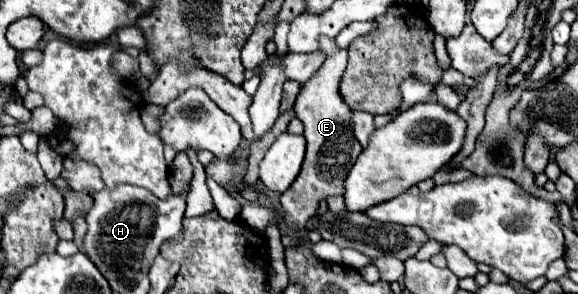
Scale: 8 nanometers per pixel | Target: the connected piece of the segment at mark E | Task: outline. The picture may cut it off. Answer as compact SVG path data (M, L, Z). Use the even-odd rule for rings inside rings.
M321 36L319 50L325 54L325 62L301 86L301 92L295 102L295 114L297 118L301 118L305 126L307 154L297 180L287 188L285 194L281 194L283 222L289 232L305 230L305 222L317 210L321 198L343 192L343 180L363 150L359 140L353 134L353 126L351 126L353 110L345 104L343 96L339 96L341 76L347 66L347 50L337 48L335 38L329 38L329 36Z

